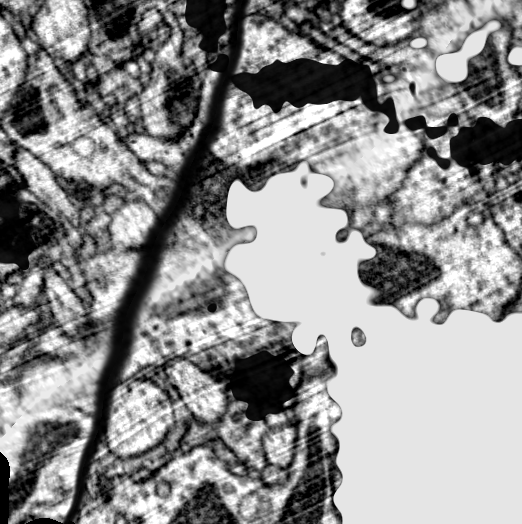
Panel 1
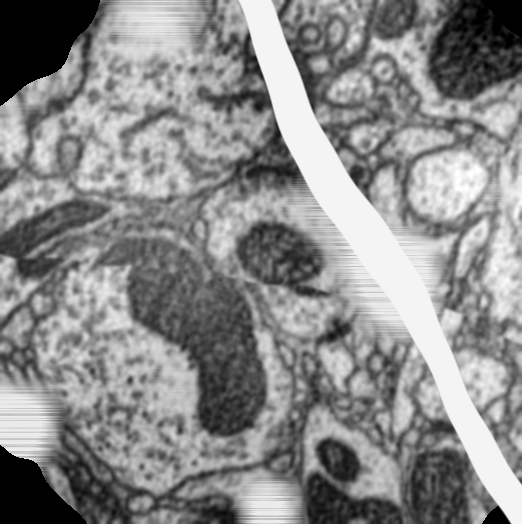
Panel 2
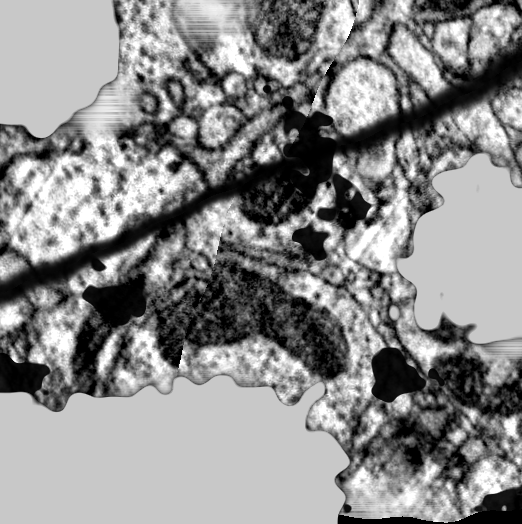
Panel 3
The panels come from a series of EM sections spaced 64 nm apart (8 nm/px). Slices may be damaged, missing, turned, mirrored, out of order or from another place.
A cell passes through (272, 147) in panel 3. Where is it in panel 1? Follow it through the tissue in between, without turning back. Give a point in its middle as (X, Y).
(240, 430)

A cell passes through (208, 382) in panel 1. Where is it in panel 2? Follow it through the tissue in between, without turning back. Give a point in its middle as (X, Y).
(386, 194)

